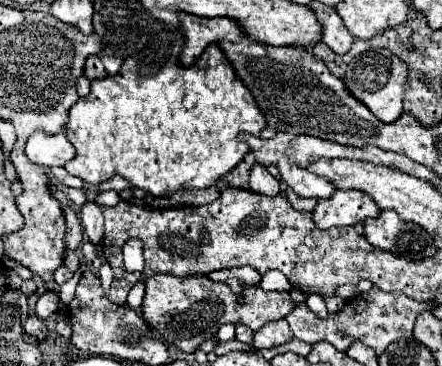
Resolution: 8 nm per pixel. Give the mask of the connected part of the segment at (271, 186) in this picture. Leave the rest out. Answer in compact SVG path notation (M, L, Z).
M255 164L251 168L251 178L249 178L249 186L253 192L265 194L265 196L277 196L279 194L279 180L275 180L265 166Z

